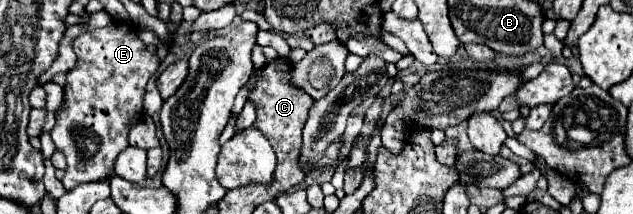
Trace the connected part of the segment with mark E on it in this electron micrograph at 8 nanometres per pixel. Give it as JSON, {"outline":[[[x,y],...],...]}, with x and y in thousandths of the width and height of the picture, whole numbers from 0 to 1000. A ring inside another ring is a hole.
{"outline":[[[175,103],[172,121],[160,140],[131,150],[115,187],[115,234],[122,252],[122,299],[115,327],[106,336],[106,402],[103,402],[103,458],[93,505],[90,579],[81,607],[81,645],[106,738],[106,794],[100,822],[100,869],[106,888],[118,879],[131,850],[156,850],[169,841],[182,813],[182,738],[204,682],[201,626],[213,570],[226,542],[226,449],[235,364],[251,318],[251,271],[239,243],[232,243],[229,206],[220,187],[216,140],[204,131],[194,103]]]}

